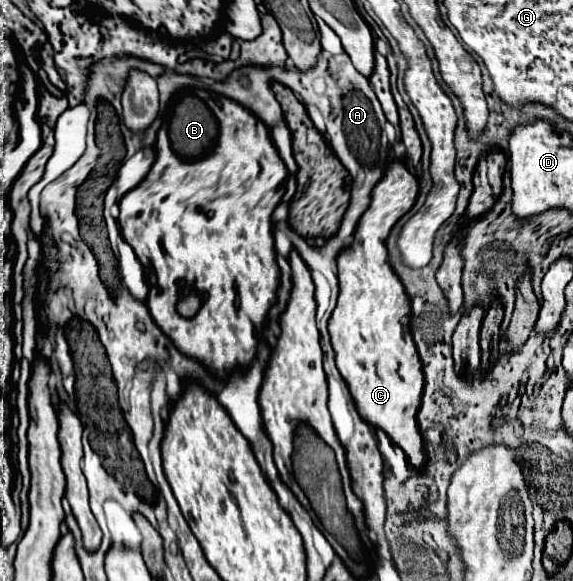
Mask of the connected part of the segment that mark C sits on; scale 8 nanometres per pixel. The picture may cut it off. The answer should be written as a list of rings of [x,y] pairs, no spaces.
[[[394,161],[384,181],[374,187],[372,203],[362,215],[354,243],[338,255],[340,295],[330,317],[328,331],[336,351],[336,365],[350,389],[358,415],[374,429],[384,431],[398,445],[408,463],[422,471],[426,451],[416,413],[424,389],[424,373],[410,333],[410,301],[400,277],[388,265],[386,239],[396,221],[412,209],[418,197],[418,181],[404,163]]]

